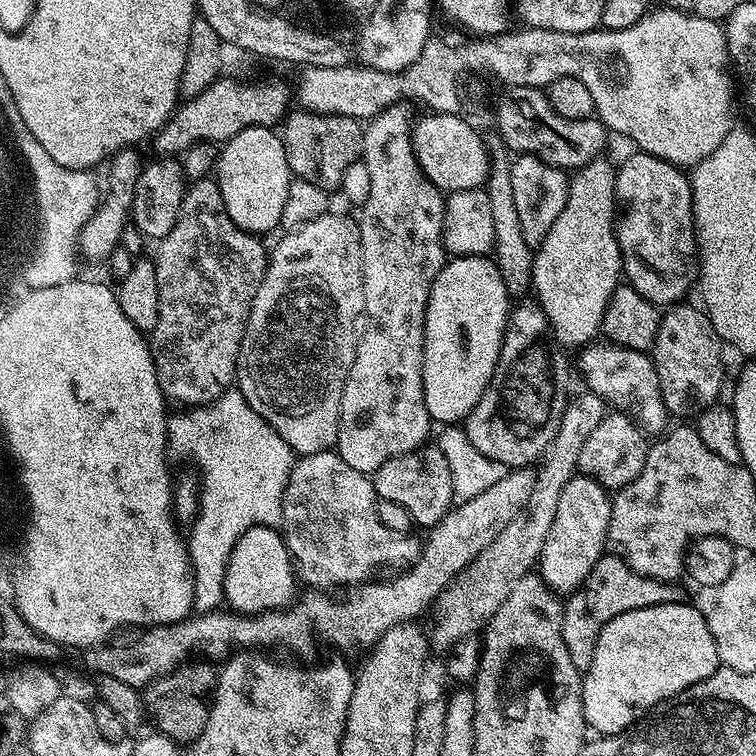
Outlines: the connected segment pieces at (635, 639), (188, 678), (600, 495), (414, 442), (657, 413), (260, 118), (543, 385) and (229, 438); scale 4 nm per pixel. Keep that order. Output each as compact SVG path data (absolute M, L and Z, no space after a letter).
M688 603L646 606L606 622L598 634L594 662L583 673L584 722L593 733L613 736L626 730L663 700L710 678L721 667L703 611Z
M189 662L181 664L169 676L160 676L155 684L143 689L142 695L150 720L156 723L155 731L161 736L168 736L181 746L187 746L197 740L206 730L209 701L204 700L204 688L215 689L218 672L211 663Z
M577 474L566 482L558 511L554 513L554 526L550 526L550 534L546 534L546 546L542 546L538 561L538 574L553 592L571 594L575 588L580 588L590 570L594 570L600 557L605 555L611 509L609 489L603 488L593 476Z
M396 103L367 121L364 128L362 159L370 170L370 198L359 209L360 249L362 250L362 290L366 323L358 336L354 366L346 378L340 407L340 429L335 451L354 470L371 474L398 454L413 452L425 443L428 431L434 428L426 410L422 390L424 361L424 319L430 290L444 269L444 201L445 193L435 188L420 169L412 145L413 117L408 117L407 103Z
M593 342L579 349L578 356L580 376L587 391L598 394L613 409L627 412L645 433L660 434L669 427L666 402L662 402L662 386L658 386L658 370L648 352L630 350L611 342Z
M215 80L202 94L185 99L161 126L154 137L156 152L161 157L175 157L203 140L227 142L234 134L253 126L279 125L289 111L288 96L290 100L289 85L287 88L280 80L256 80L253 84L248 80Z
M520 302L520 304L511 309L508 313L508 328L504 331L504 341L500 347L500 353L498 354L498 362L496 363L496 369L494 374L490 378L490 382L486 386L486 390L482 394L482 398L478 398L478 406L474 406L474 410L470 410L468 419L463 421L462 427L464 433L470 438L470 442L474 442L477 450L482 450L482 454L486 454L486 458L494 458L494 462L502 462L505 469L511 470L514 468L527 468L533 465L536 461L539 461L543 457L544 453L548 451L550 442L554 438L554 434L558 430L558 426L562 422L562 414L564 408L568 404L570 399L570 391L568 392L568 360L565 349L556 341L556 335L552 333L552 327L550 322L546 318L546 314L540 308L539 303L531 302L532 304L524 304L528 302Z
M229 390L223 392L217 400L212 404L201 404L198 408L190 408L180 410L177 414L169 415L168 418L168 442L173 453L176 452L180 456L189 456L196 463L196 468L200 471L198 475L198 487L200 490L200 507L196 510L196 519L191 521L190 528L192 533L187 533L186 543L188 546L188 556L192 559L192 574L194 576L194 598L192 599L193 609L197 613L217 611L225 603L224 599L224 575L226 574L226 566L230 554L234 550L234 546L238 542L238 538L242 538L242 534L246 534L246 530L250 530L255 524L266 524L276 526L283 521L282 514L282 498L286 494L286 482L292 473L292 465L294 463L294 453L291 446L270 427L270 425L256 413L253 408L248 405L248 402L239 390Z

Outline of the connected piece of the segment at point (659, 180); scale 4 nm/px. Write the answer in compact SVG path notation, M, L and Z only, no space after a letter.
M632 150L632 153L625 158L621 164L616 168L616 198L622 205L622 211L618 216L618 223L616 224L616 241L620 247L620 263L622 265L623 279L630 286L634 286L634 290L638 290L638 294L642 294L642 298L646 298L652 304L657 306L671 306L679 304L685 299L684 296L688 292L688 287L695 285L698 280L698 273L700 270L700 251L696 245L696 223L692 217L692 181L687 175L684 176L679 167L670 162L666 162L662 158L658 158L649 152L642 152L639 150Z

